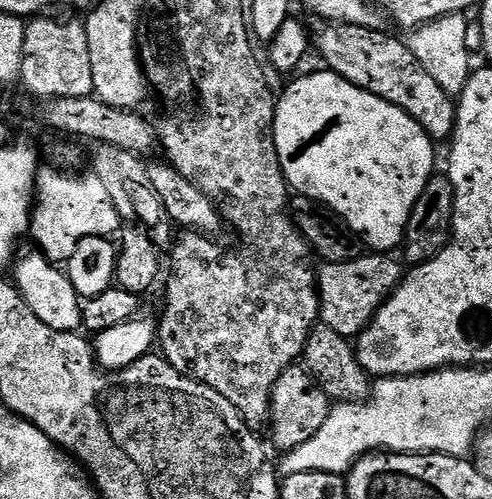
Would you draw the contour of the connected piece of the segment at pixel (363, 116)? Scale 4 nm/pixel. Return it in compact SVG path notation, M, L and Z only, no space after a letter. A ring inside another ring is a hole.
M322 71L322 73L309 73L306 77L300 77L293 79L298 79L298 81L291 82L286 87L285 94L280 94L277 97L277 110L273 124L275 147L279 151L279 163L285 172L285 180L300 196L310 197L312 201L319 201L328 209L332 209L334 213L338 213L357 232L357 236L363 239L364 244L368 248L369 245L373 248L370 250L393 251L396 245L398 248L404 242L405 229L409 226L411 211L415 207L415 203L419 203L419 195L423 195L429 178L434 176L433 148L435 148L435 142L433 138L427 135L427 131L423 131L423 127L419 127L419 123L415 123L415 119L411 119L411 115L407 115L407 111L387 103L387 99L379 99L375 95L347 83L347 79L343 79L338 73Z

